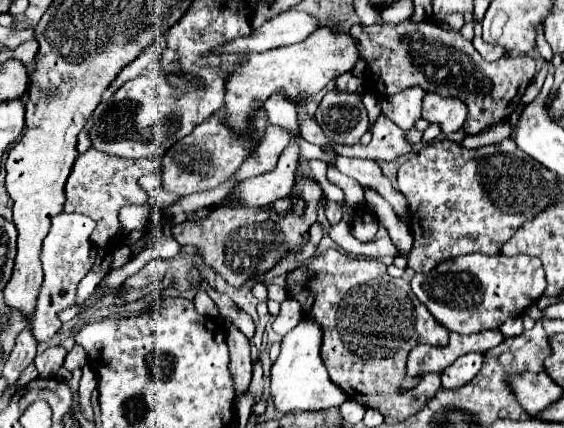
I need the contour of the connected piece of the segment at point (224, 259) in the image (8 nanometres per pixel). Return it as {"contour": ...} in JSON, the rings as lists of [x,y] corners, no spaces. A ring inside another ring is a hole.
{"contour":[[[297,166],[293,194],[289,196],[291,208],[287,214],[281,216],[271,208],[247,208],[237,200],[229,198],[219,206],[213,206],[205,218],[177,224],[173,228],[173,236],[179,244],[193,246],[203,258],[203,264],[213,272],[221,274],[233,288],[241,288],[249,280],[275,268],[275,264],[289,252],[301,250],[305,242],[305,232],[309,232],[311,224],[317,220],[317,204],[321,194],[321,186],[309,176],[303,176]],[[297,200],[305,202],[305,214],[295,214],[293,204]]]}

